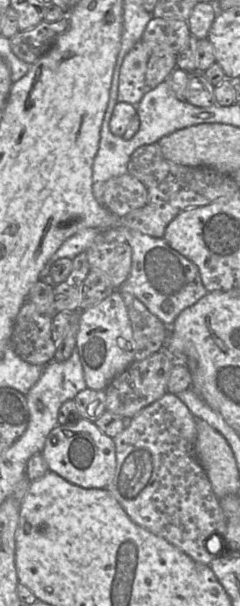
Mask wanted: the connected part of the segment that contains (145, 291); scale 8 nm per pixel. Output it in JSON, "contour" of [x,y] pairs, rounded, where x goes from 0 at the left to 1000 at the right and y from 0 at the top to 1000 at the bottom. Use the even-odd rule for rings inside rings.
{"contour":[[[517,375],[513,386],[550,409],[550,436],[533,459],[488,480],[533,482],[692,538],[717,538],[746,518],[863,485],[825,441],[717,411],[679,393],[646,393]]]}

